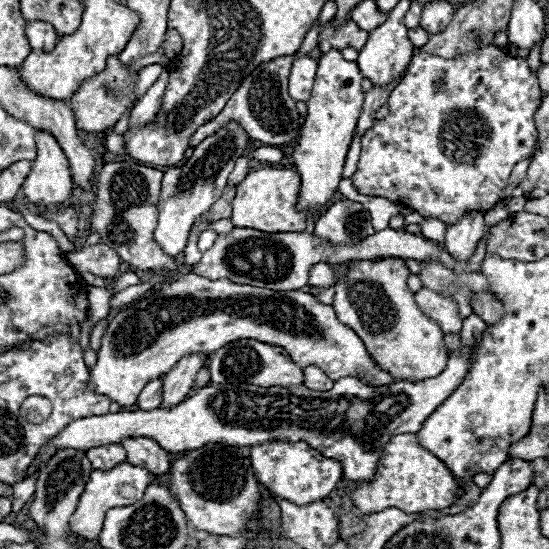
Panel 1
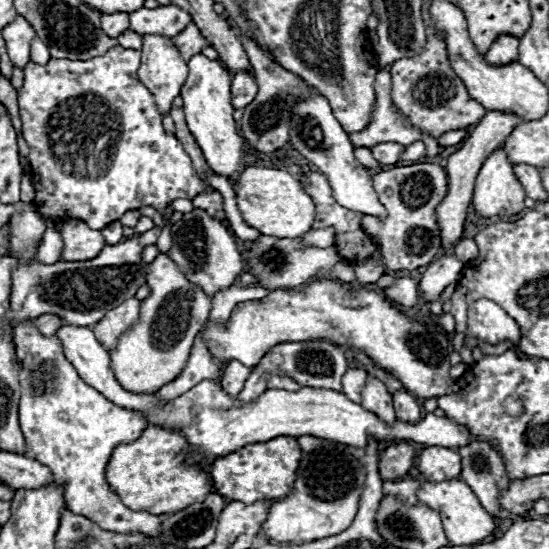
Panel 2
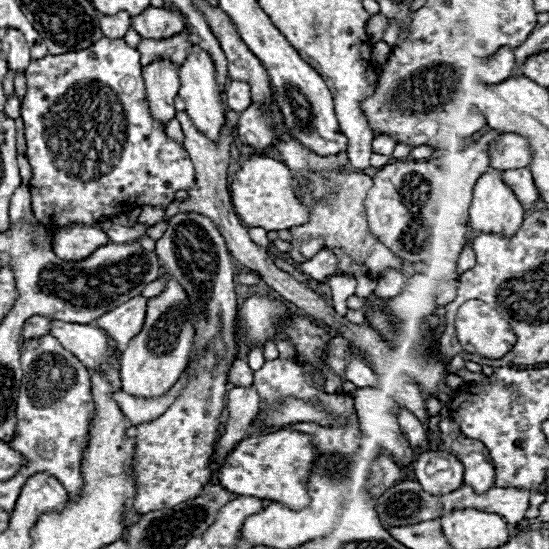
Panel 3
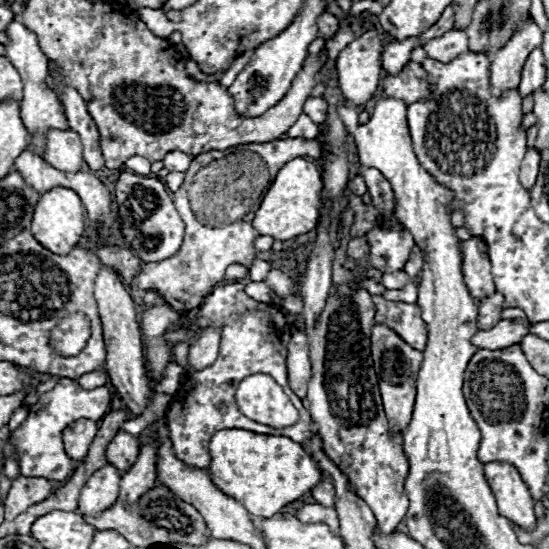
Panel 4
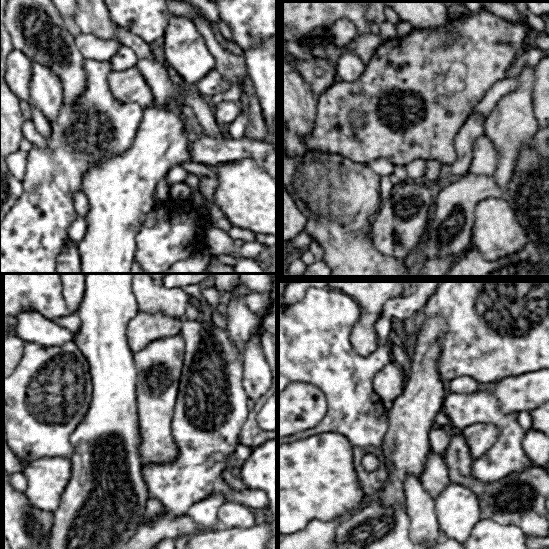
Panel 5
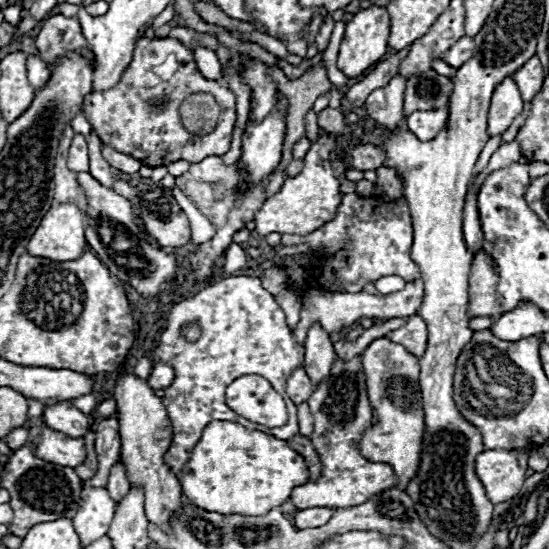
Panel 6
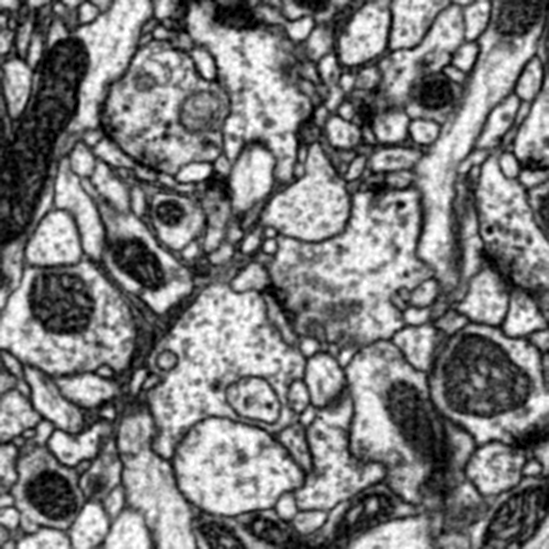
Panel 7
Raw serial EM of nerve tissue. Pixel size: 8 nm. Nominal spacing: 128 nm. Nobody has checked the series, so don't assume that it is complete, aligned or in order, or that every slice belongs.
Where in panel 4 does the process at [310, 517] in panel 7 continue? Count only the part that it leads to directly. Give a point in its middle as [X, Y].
[312, 513]

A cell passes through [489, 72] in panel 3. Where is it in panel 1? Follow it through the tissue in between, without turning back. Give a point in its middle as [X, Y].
[41, 36]

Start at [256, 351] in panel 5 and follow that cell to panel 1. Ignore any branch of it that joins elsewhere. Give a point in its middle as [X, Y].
[316, 380]

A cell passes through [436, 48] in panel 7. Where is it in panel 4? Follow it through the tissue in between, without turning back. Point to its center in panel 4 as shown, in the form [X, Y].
[466, 0]

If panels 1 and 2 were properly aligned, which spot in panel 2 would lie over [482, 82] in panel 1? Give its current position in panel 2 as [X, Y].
[66, 82]

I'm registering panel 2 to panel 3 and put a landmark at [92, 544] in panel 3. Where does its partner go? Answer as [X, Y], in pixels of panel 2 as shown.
[91, 548]

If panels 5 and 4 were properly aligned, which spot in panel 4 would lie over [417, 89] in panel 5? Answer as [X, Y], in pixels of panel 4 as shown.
[140, 87]

